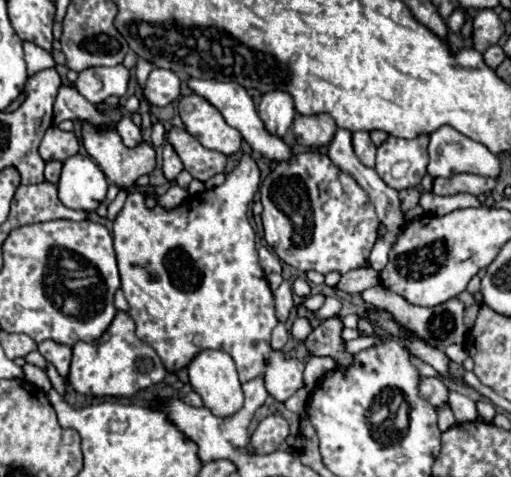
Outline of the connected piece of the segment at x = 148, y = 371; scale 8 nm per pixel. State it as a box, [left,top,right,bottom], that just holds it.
[66,311,166,397]

